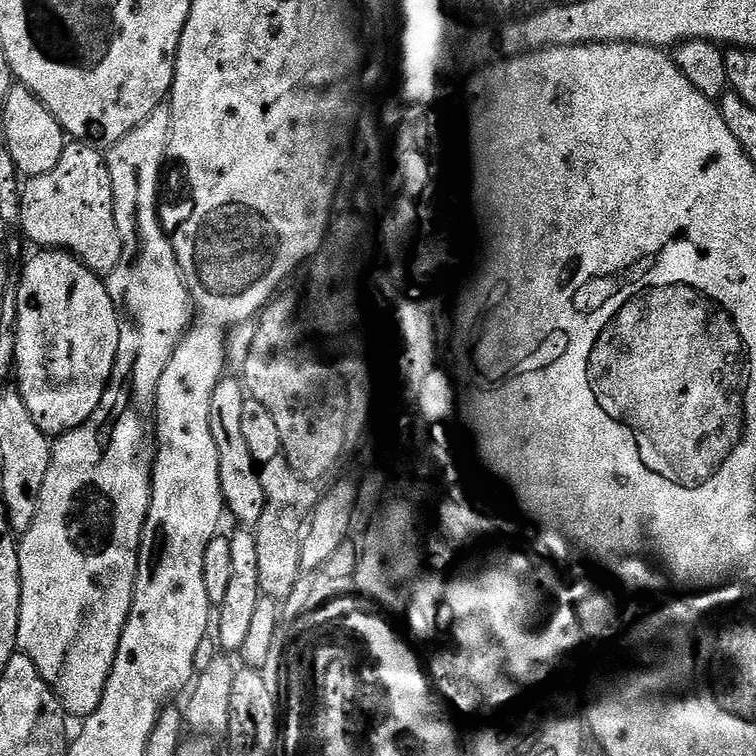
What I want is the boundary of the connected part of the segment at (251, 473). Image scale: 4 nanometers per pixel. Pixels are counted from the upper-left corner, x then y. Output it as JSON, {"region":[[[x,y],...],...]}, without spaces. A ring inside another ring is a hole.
{"region":[[[232,374],[225,375],[224,379],[214,386],[214,395],[210,397],[210,434],[214,434],[214,446],[218,446],[218,478],[222,482],[222,494],[224,495],[224,507],[229,517],[233,516],[240,526],[255,526],[262,518],[264,509],[264,491],[260,481],[258,466],[254,458],[250,458],[250,449],[246,447],[246,441],[242,434],[241,415],[242,402],[246,398],[246,389],[239,379]]]}

